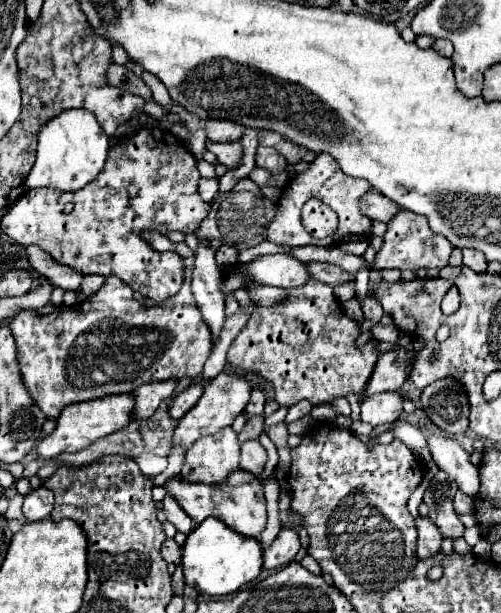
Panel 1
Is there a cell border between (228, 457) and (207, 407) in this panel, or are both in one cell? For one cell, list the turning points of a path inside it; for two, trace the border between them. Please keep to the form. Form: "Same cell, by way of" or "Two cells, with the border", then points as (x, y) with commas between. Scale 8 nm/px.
Two cells, with the border (187, 451), (202, 436), (215, 434), (218, 430), (231, 426)

